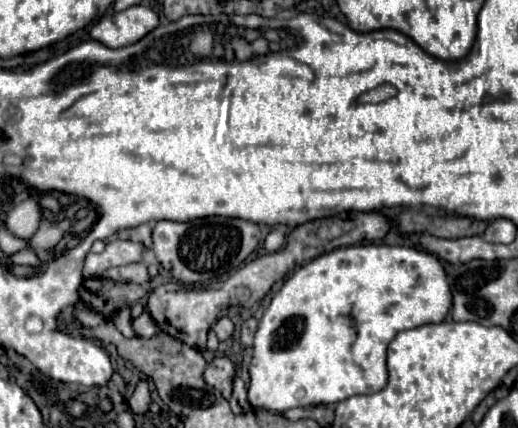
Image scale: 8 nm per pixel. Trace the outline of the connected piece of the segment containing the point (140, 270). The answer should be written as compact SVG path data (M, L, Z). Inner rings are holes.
M131 263L131 265L119 267L115 281L129 281L129 283L139 283L139 285L149 283L149 275L147 275L145 263Z

